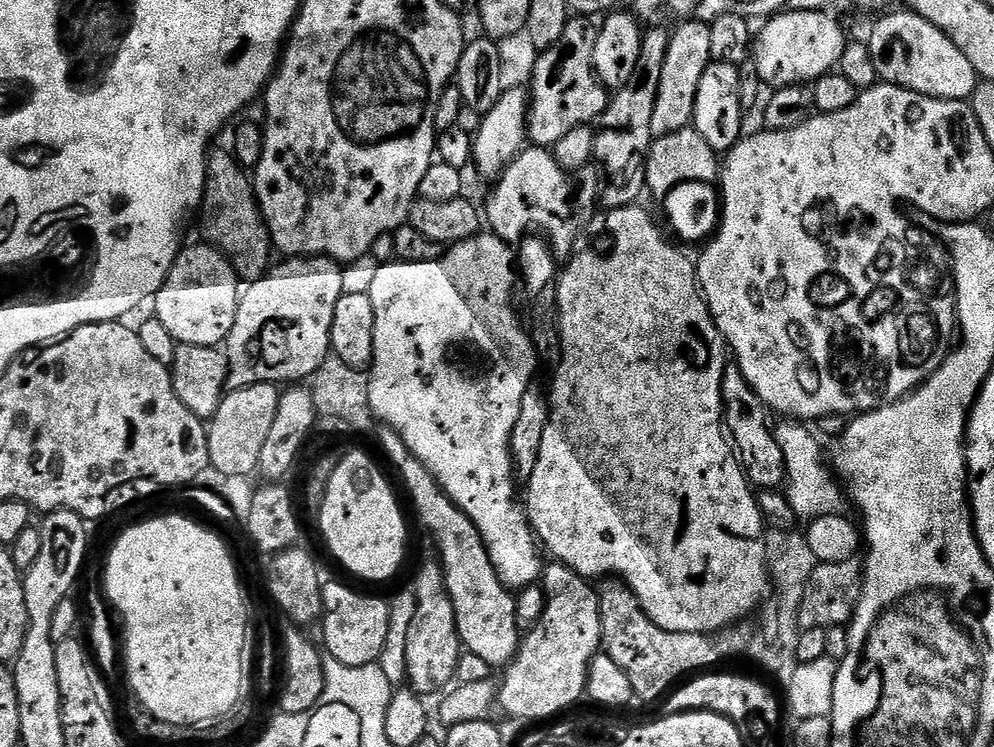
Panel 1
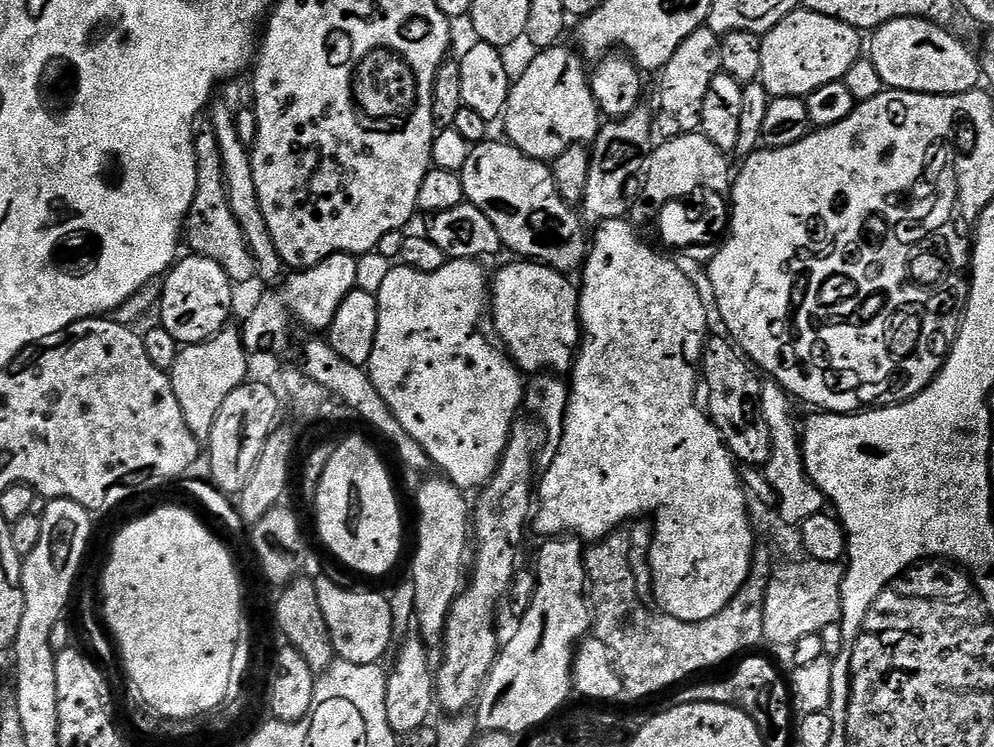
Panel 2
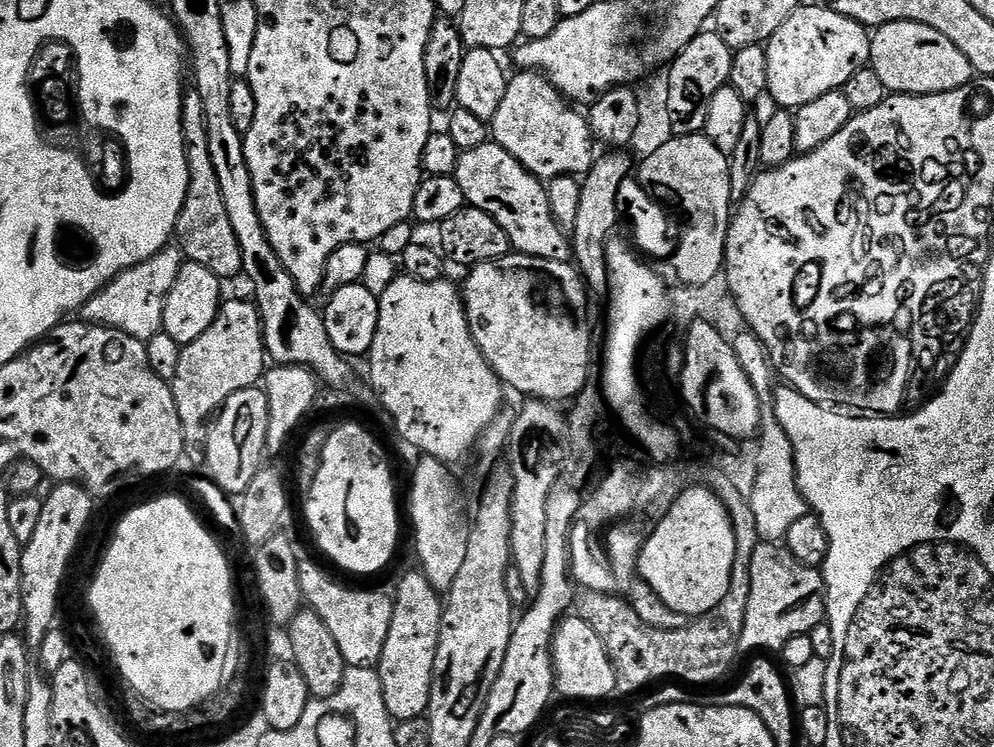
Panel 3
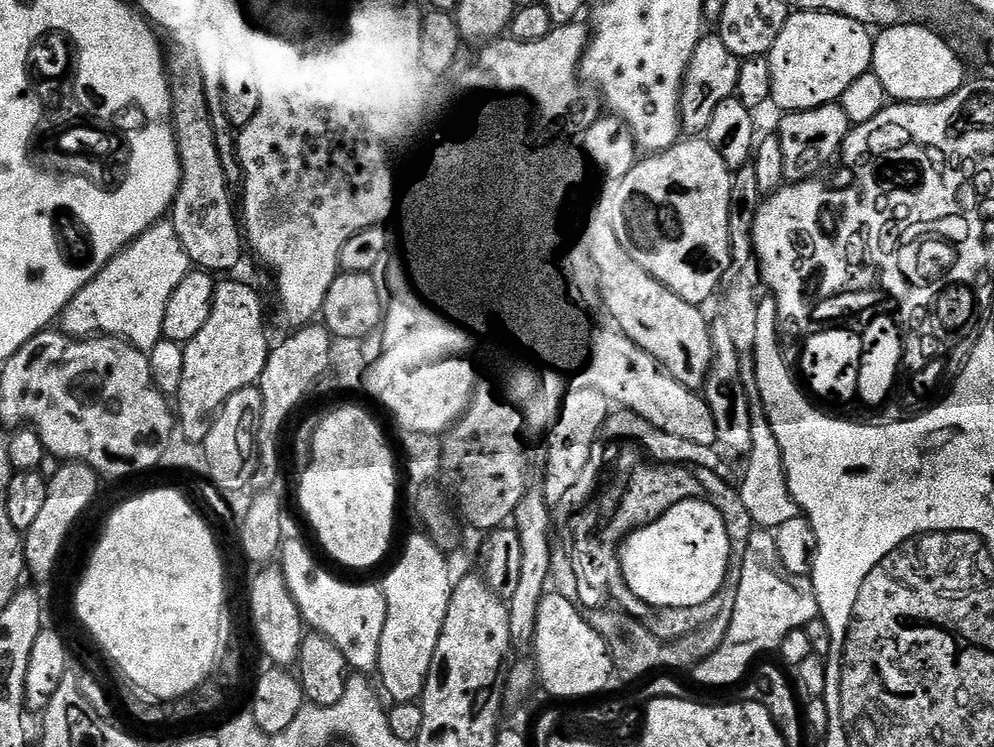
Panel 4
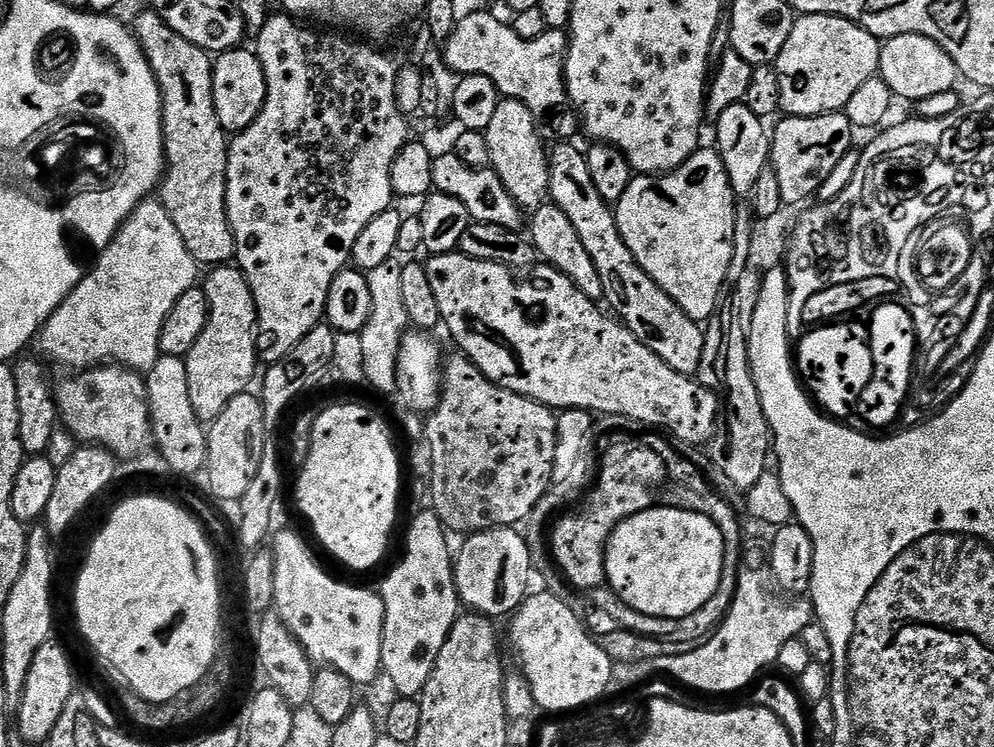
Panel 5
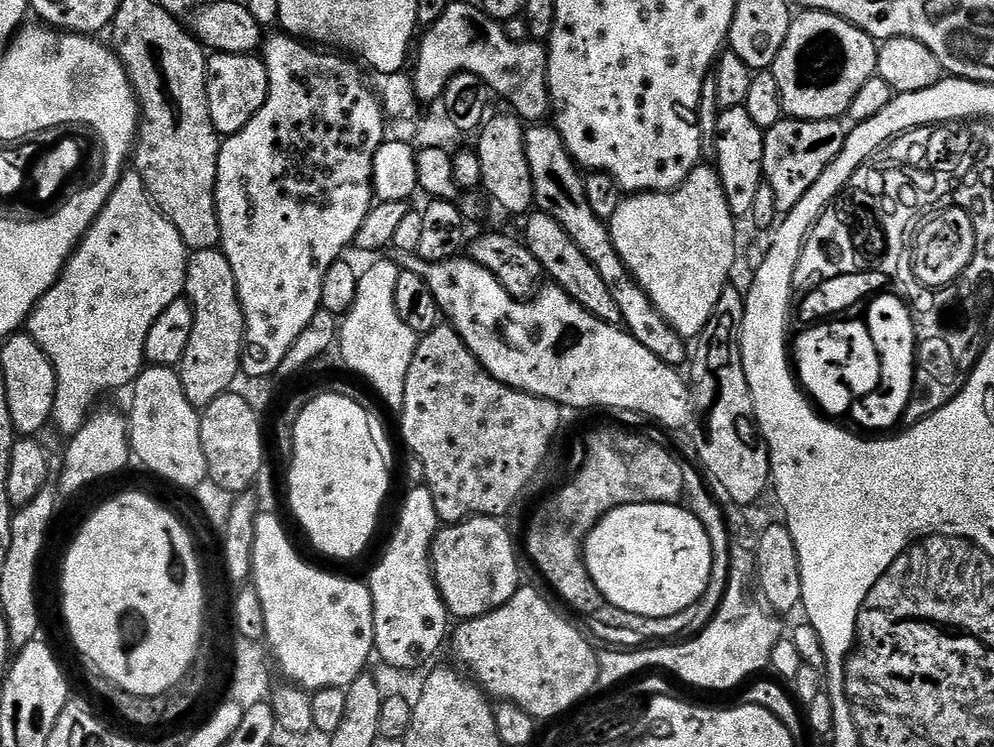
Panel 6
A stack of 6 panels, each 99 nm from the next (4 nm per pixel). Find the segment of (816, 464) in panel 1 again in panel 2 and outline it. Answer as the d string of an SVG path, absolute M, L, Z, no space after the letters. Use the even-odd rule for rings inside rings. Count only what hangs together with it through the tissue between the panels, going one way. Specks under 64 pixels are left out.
M768 378L760 385L762 394L762 414L766 418L766 426L770 426L770 442L772 453L766 465L768 484L776 491L775 503L783 523L799 526L806 518L825 511L826 501L818 486L808 477L804 465L804 450L802 447L802 432L798 427L798 420L792 417L793 401L790 396L776 383Z

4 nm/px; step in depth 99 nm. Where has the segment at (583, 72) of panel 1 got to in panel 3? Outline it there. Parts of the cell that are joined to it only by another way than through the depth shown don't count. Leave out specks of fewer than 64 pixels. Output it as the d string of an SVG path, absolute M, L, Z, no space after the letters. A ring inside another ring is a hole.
M520 70L508 82L506 98L490 122L490 136L526 170L545 182L556 176L583 177L592 168L594 137L588 117L573 110L558 89L538 72Z

